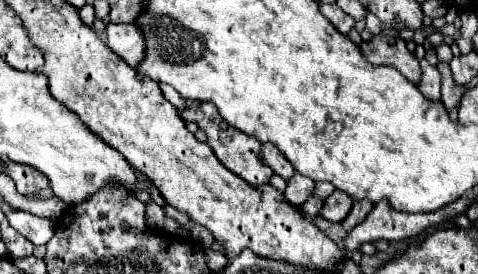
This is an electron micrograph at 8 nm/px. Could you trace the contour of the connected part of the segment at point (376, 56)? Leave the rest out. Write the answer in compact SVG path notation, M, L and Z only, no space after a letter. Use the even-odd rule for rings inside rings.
M378 34L372 38L372 42L362 42L360 50L364 52L366 60L374 66L392 66L400 74L404 74L412 84L420 84L422 70L418 58L406 48L406 42L402 38L390 38L384 34Z

